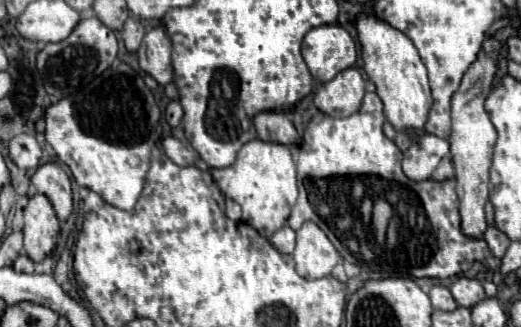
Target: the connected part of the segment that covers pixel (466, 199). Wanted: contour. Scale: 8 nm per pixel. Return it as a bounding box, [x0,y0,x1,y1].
[450,39,500,239]

